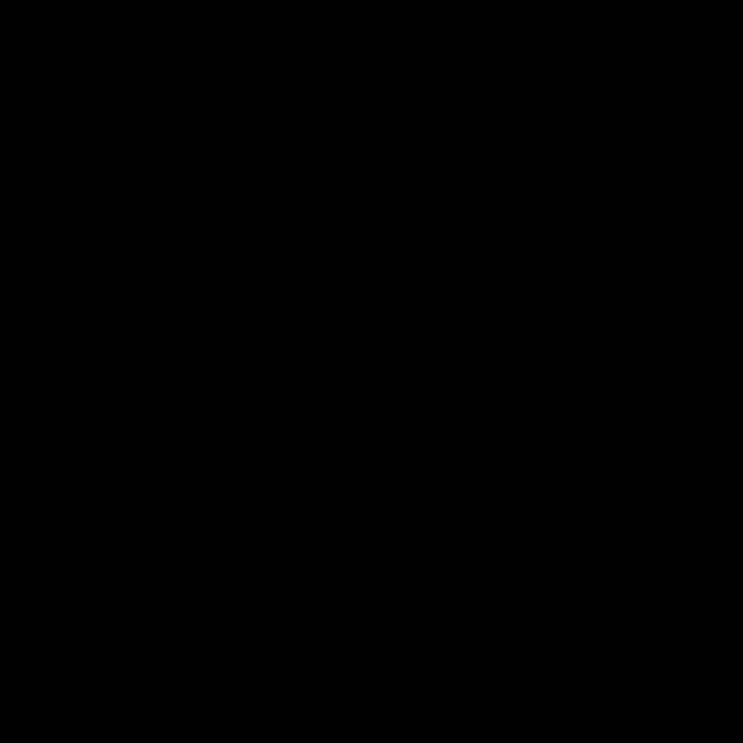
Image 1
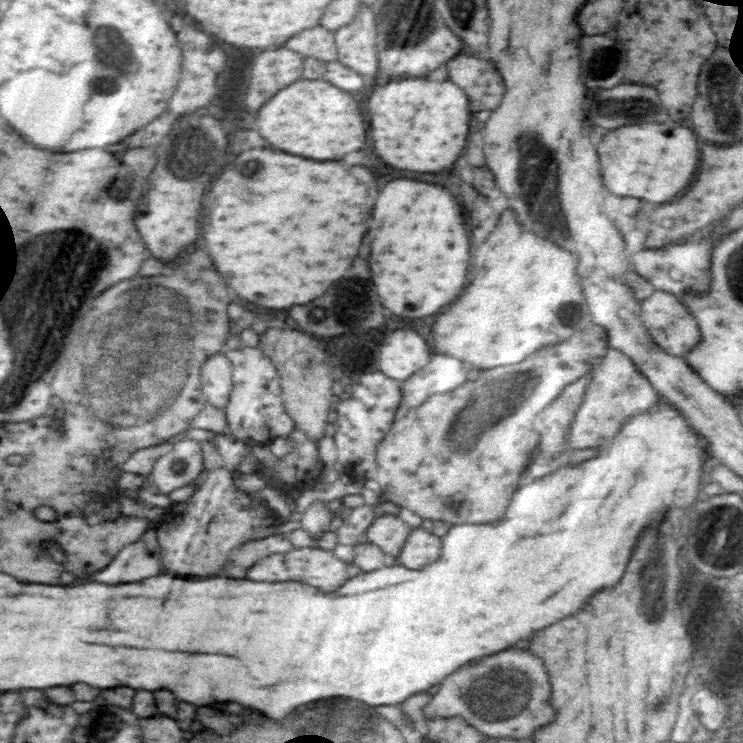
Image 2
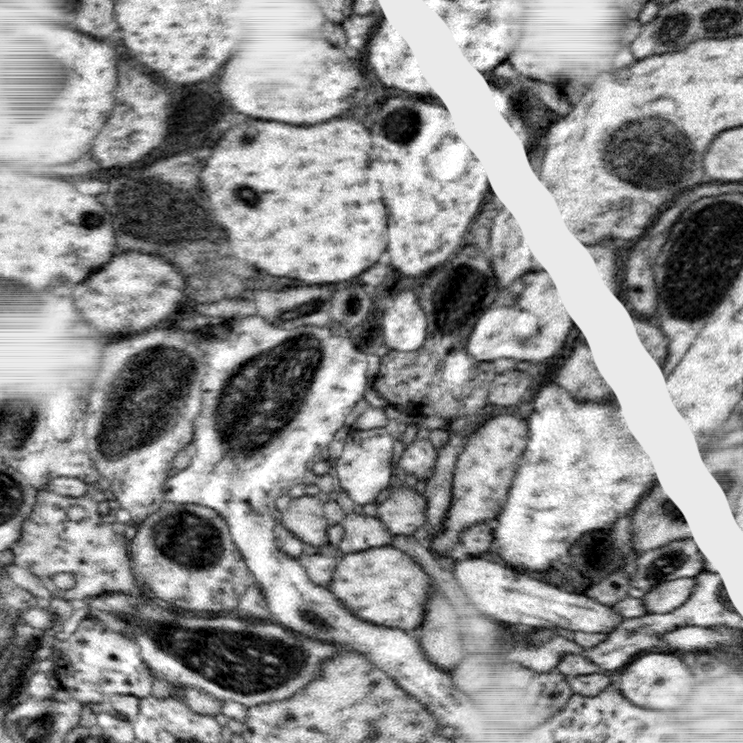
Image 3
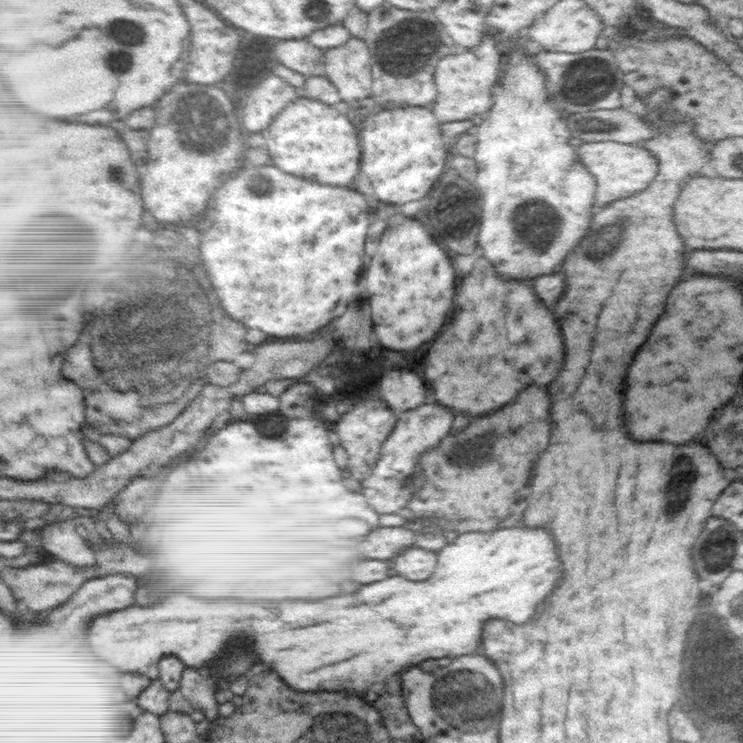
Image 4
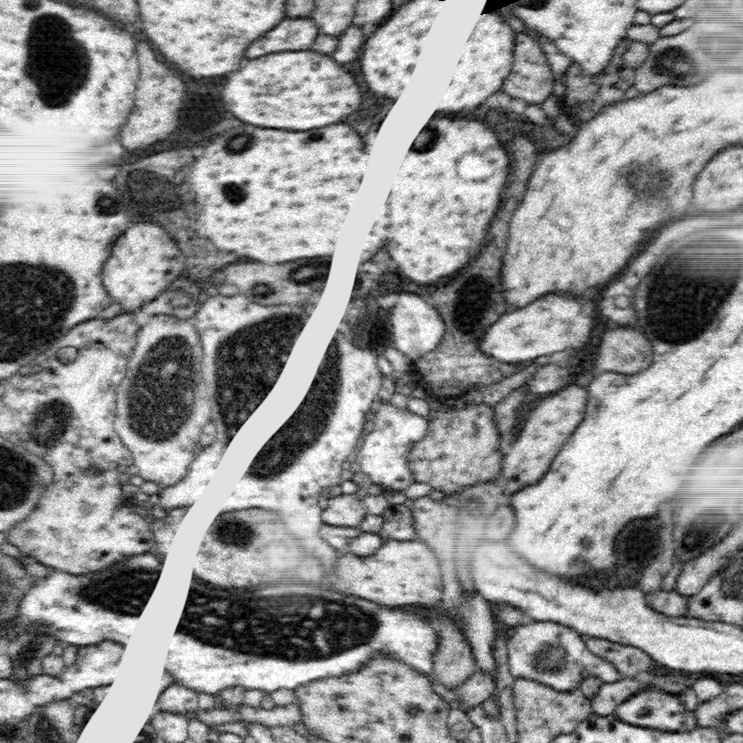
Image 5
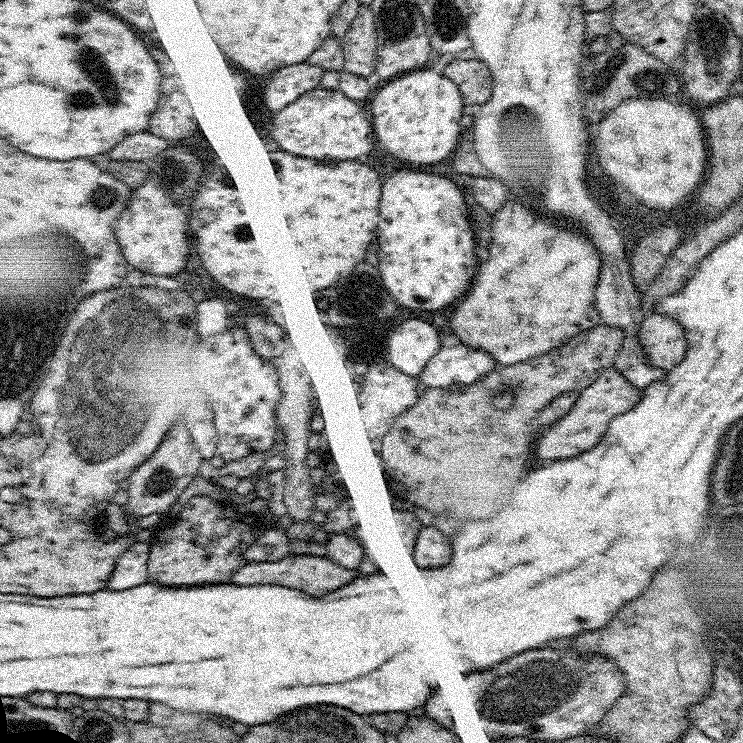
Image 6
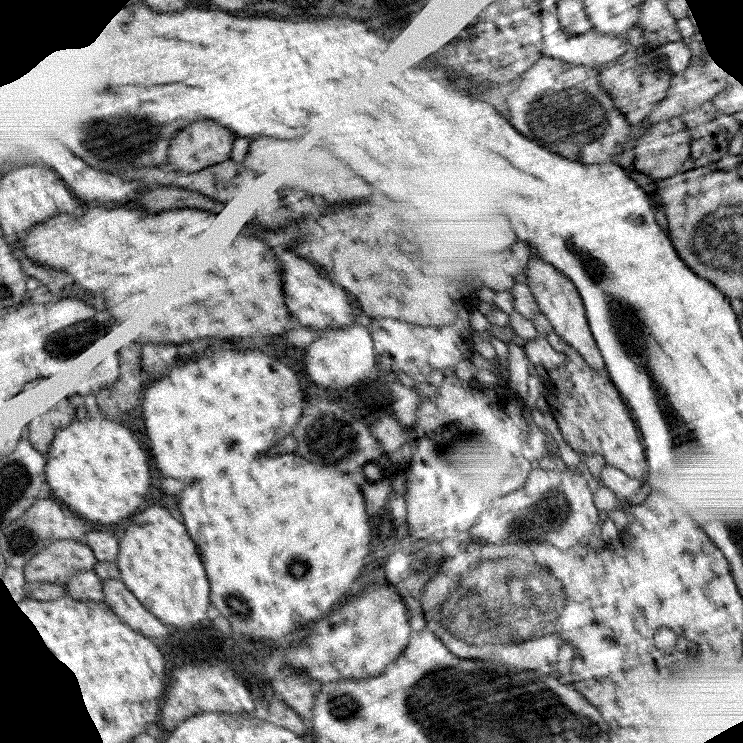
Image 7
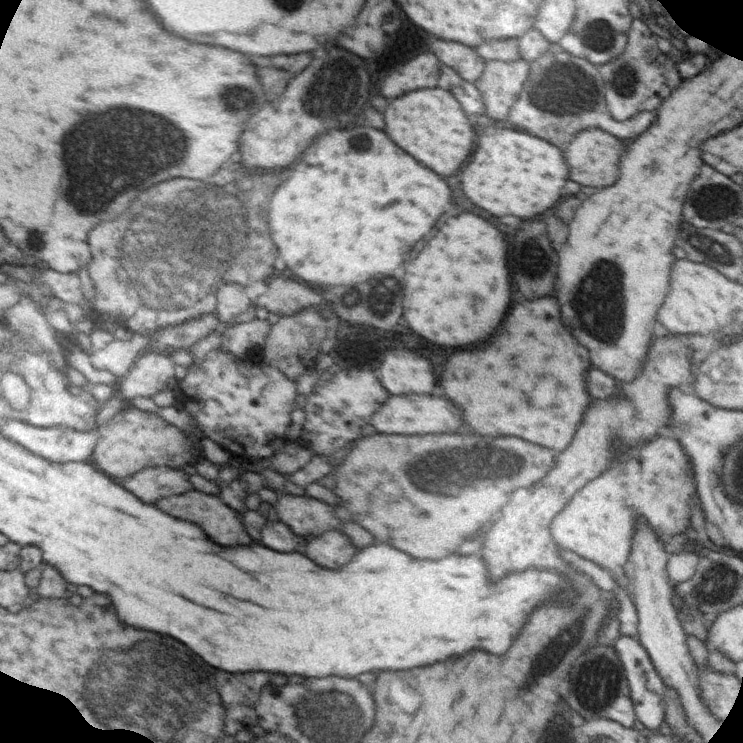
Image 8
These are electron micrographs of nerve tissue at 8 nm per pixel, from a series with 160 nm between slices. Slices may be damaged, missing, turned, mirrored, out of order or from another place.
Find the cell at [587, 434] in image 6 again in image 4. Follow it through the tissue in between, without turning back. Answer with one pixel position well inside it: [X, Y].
[697, 353]

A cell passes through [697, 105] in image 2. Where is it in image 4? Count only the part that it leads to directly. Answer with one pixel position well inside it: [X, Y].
[735, 157]

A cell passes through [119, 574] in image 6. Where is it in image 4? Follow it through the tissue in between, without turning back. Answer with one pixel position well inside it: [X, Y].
[59, 633]

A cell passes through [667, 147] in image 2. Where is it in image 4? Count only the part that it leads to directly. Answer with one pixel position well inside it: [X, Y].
[625, 169]

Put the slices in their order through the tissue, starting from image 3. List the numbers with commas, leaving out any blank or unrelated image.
3, 5, 7, 6, 2, 8, 4

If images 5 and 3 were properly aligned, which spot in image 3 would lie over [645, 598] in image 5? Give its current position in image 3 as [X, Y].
[634, 604]

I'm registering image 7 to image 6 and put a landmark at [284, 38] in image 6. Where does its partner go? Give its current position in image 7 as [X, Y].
[105, 636]

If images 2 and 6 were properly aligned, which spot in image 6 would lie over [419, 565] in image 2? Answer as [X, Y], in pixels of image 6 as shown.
[424, 566]

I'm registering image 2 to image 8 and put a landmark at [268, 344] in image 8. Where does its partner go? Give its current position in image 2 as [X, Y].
[276, 389]

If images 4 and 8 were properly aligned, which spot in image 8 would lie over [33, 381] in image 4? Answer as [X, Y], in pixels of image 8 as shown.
[65, 233]

